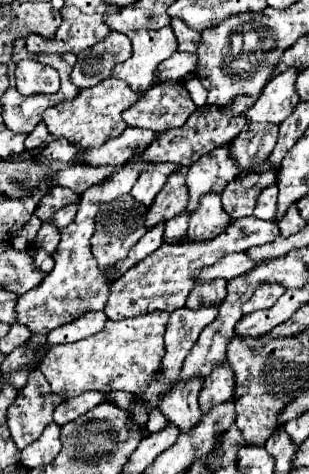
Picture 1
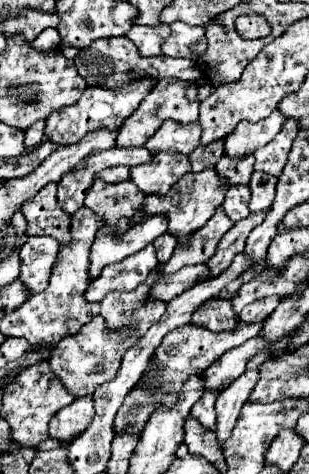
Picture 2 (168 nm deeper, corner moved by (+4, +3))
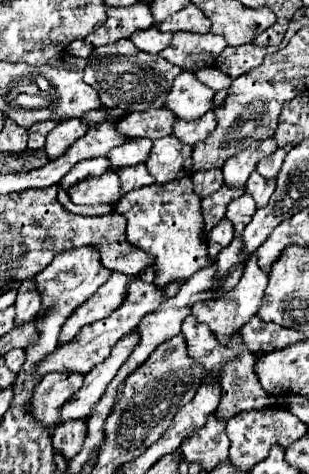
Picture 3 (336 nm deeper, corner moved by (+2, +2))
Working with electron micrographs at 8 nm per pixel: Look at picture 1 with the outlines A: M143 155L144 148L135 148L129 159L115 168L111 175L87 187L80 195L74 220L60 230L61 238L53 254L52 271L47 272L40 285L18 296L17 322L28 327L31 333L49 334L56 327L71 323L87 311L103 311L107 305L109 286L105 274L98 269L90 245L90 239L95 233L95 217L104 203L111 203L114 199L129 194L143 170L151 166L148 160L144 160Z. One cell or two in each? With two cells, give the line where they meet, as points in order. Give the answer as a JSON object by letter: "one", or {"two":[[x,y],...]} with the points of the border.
{"A":"one"}

